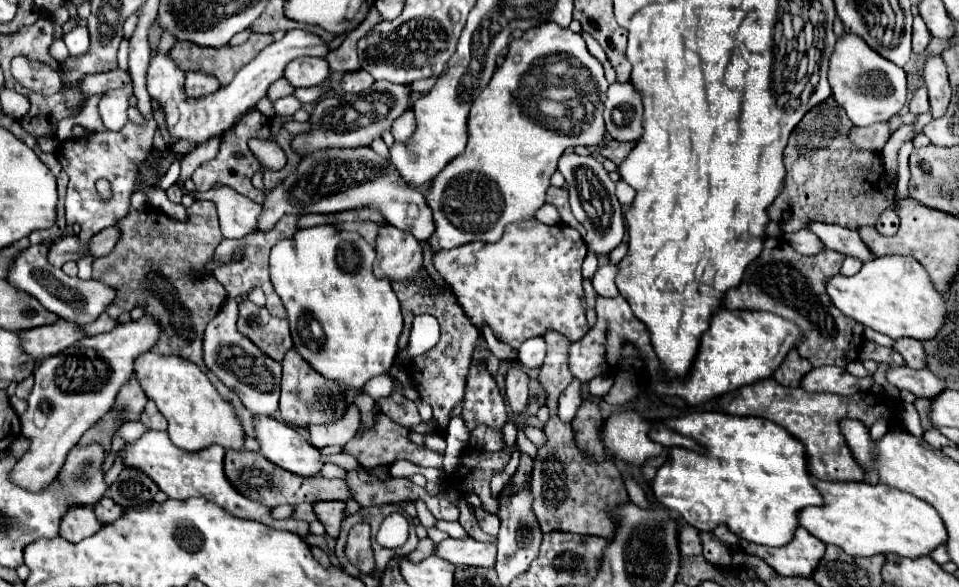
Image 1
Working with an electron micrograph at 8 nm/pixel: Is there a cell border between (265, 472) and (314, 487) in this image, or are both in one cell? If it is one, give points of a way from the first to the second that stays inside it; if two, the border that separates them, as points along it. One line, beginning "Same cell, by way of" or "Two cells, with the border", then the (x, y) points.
Same cell, by way of (294, 499), (307, 489)

